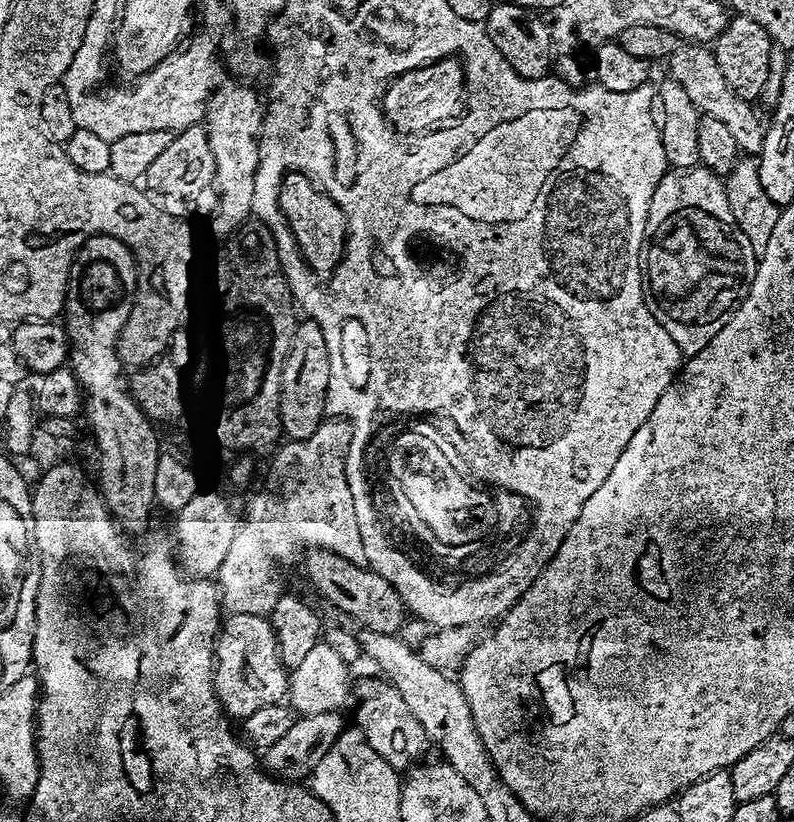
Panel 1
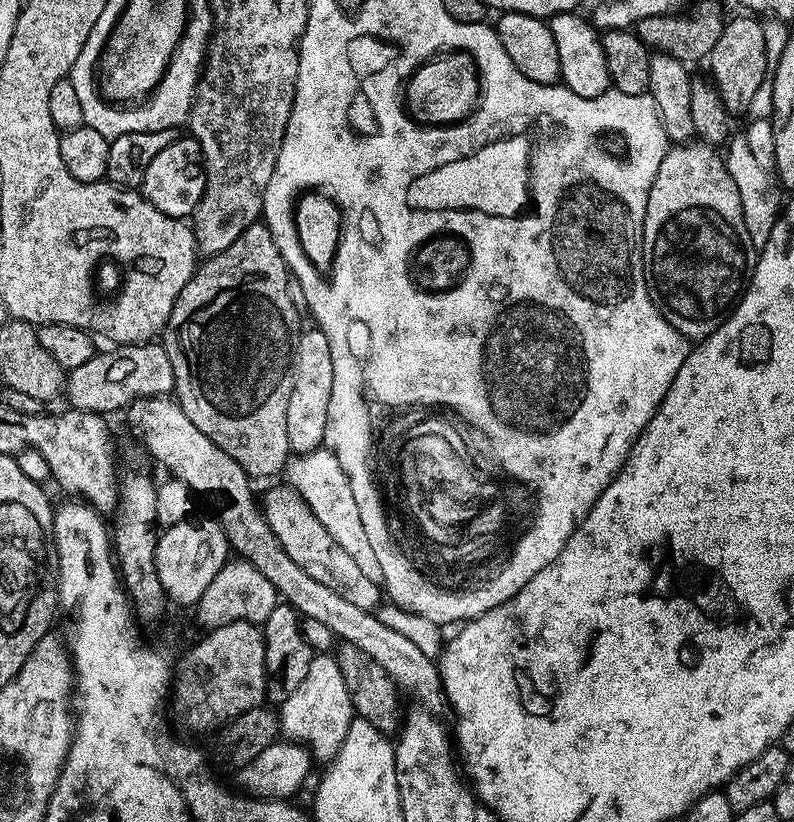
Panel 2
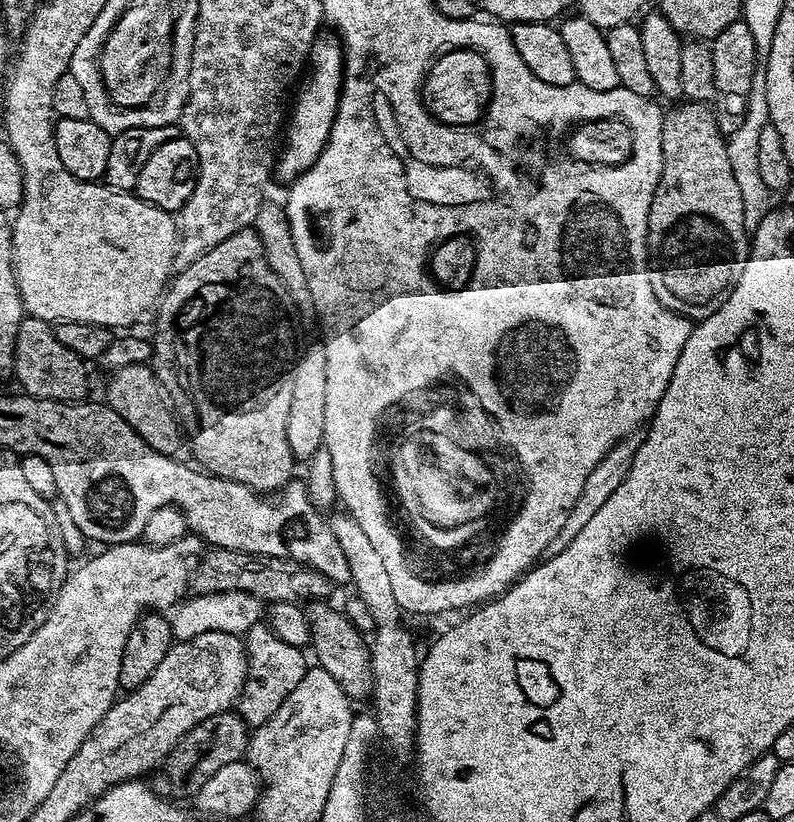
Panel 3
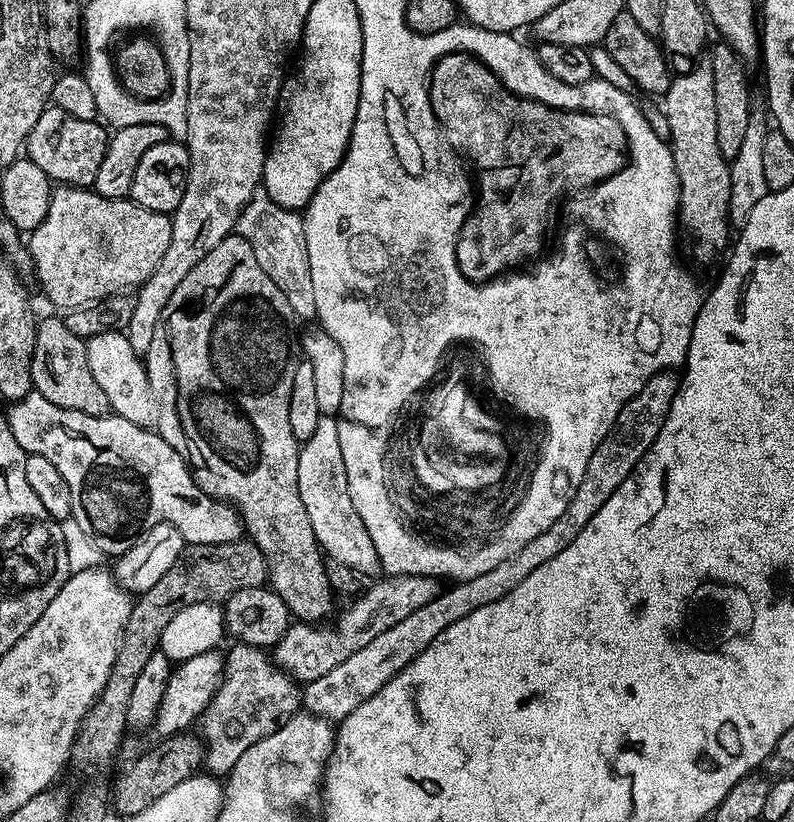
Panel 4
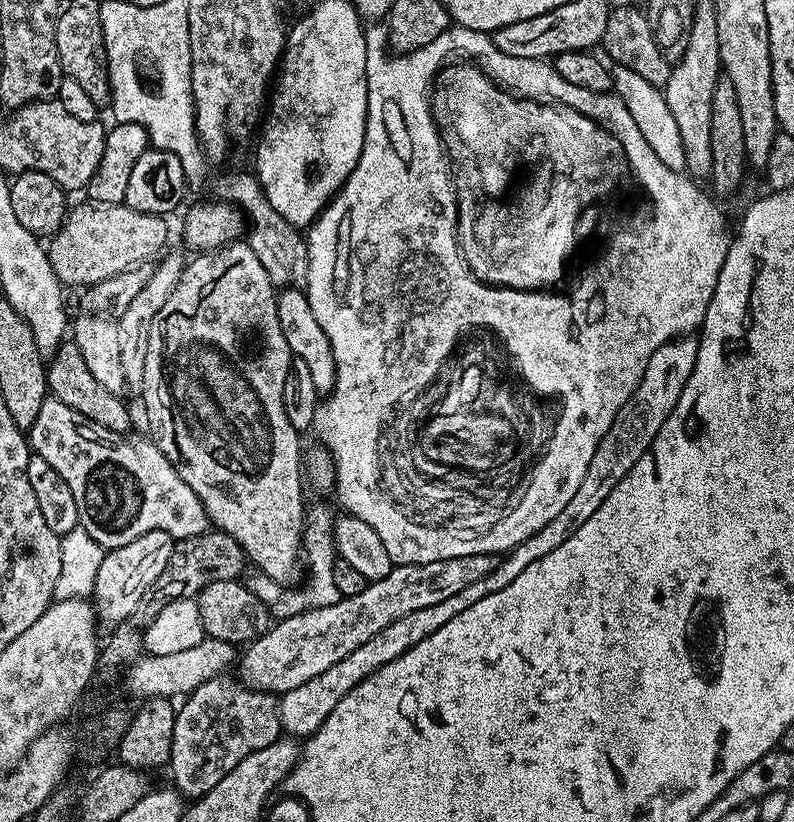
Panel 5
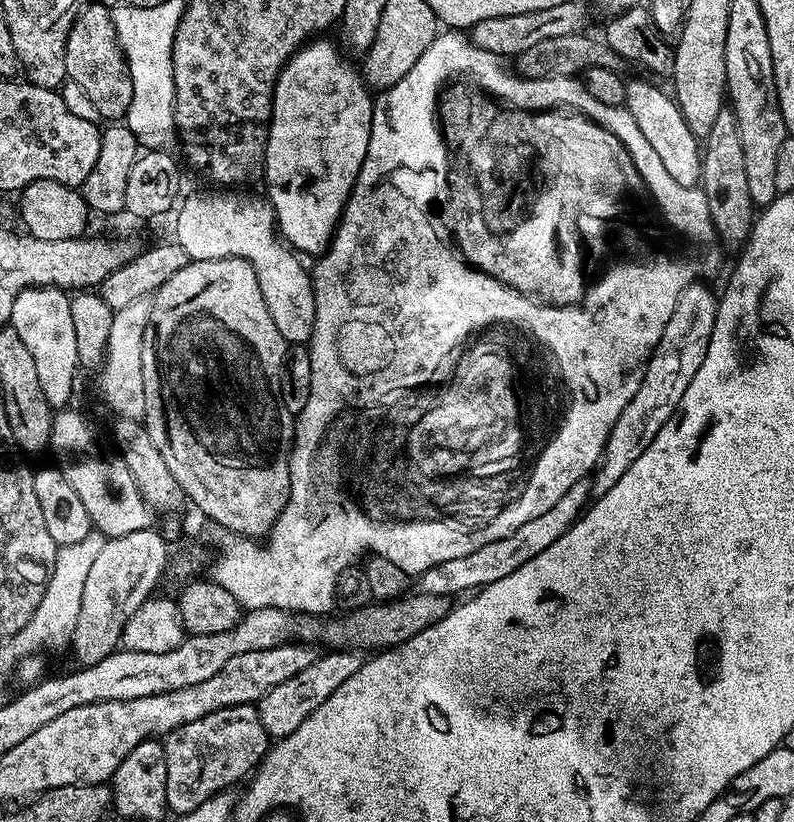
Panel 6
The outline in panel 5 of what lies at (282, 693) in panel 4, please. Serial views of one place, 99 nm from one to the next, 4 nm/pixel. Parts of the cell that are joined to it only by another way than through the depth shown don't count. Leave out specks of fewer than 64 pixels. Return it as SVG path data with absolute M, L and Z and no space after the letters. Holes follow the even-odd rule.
M228 679L202 682L202 686L188 693L181 703L185 704L179 705L167 767L172 768L171 783L181 797L205 796L214 790L214 786L218 786L218 782L222 782L222 778L226 778L226 774L230 774L230 770L234 770L234 766L238 766L238 762L242 762L242 758L281 739L277 697Z

